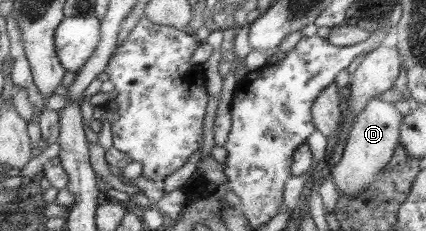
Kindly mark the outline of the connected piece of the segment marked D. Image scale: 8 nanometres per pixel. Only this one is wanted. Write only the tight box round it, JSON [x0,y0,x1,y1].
[331,97,403,195]

